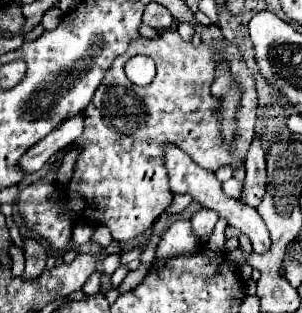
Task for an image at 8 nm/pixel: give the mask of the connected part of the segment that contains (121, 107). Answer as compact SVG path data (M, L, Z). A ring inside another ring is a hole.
M169 28L169 30L161 32L157 38L139 36L129 44L129 50L125 54L115 58L115 62L107 70L103 82L99 84L99 90L95 90L95 98L91 100L91 106L87 106L87 110L83 110L85 128L83 128L83 134L75 140L75 142L79 142L81 154L75 160L73 178L64 187L67 189L62 193L57 186L55 174L57 174L57 168L61 166L61 160L63 160L63 156L57 156L57 160L53 162L53 168L47 176L43 176L37 182L27 184L19 192L19 198L17 198L19 214L23 216L27 228L31 232L35 232L35 236L41 236L43 240L47 240L53 250L65 250L67 248L67 244L71 242L71 236L73 236L73 228L79 222L87 222L93 226L97 226L97 224L107 226L111 230L111 236L119 242L133 240L135 236L149 230L153 226L153 222L161 216L161 212L165 212L169 208L169 204L173 200L173 194L169 190L165 160L163 160L165 148L169 144L175 144L181 150L193 150L193 160L201 162L201 168L211 170L211 172L219 170L221 166L233 166L235 168L235 166L245 162L249 144L255 138L255 120L257 120L255 110L257 110L255 78L247 70L245 58L235 44L223 40L221 44L203 44L201 42L199 46L193 46L191 42L187 42L179 36L177 28ZM137 54L151 56L157 64L157 76L149 86L137 86L137 84L129 82L129 78L125 76L125 70L123 70L125 62ZM221 58L229 62L231 76L241 90L241 100L239 100L239 110L237 110L237 126L235 126L235 134L233 134L231 144L225 142L223 134L221 134L221 124L219 124L221 100L211 94L211 84L215 82L215 68L217 68ZM62 196L67 205L65 212L61 212L61 204L59 204Z

